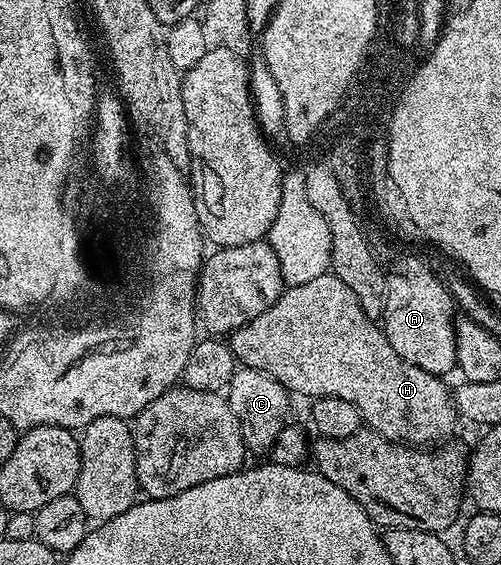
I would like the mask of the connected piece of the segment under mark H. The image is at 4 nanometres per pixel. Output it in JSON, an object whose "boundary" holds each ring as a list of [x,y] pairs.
{"boundary":[[[330,271],[318,275],[318,279],[314,279],[310,283],[287,286],[282,296],[270,308],[262,311],[262,315],[258,315],[253,321],[246,323],[241,329],[236,329],[230,334],[230,344],[232,346],[232,354],[243,368],[257,369],[274,379],[278,379],[278,383],[282,383],[282,387],[292,395],[301,393],[302,396],[308,397],[307,399],[318,397],[346,399],[346,403],[354,403],[354,407],[358,407],[361,422],[371,432],[380,433],[391,441],[399,441],[402,445],[413,447],[432,447],[437,443],[447,442],[451,438],[448,436],[456,429],[458,414],[456,406],[452,403],[452,393],[450,389],[444,386],[444,383],[446,383],[445,378],[436,377],[430,371],[422,371],[422,367],[414,367],[414,363],[406,363],[406,359],[402,359],[402,355],[398,355],[398,351],[394,351],[394,347],[390,347],[390,339],[386,339],[383,328],[377,322],[371,321],[366,315],[366,311],[362,311],[362,303],[358,303],[357,297],[354,296],[354,291],[350,291],[350,287],[346,287],[346,283],[342,283],[342,279],[338,279]]]}

